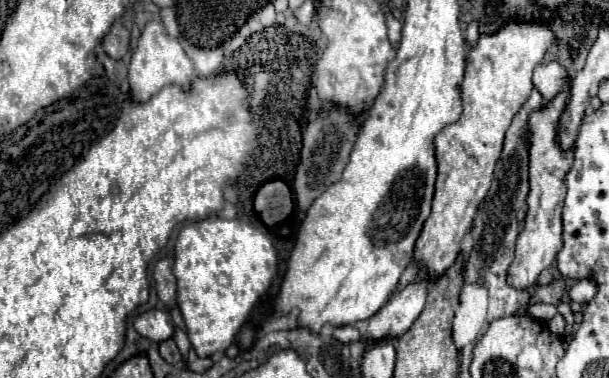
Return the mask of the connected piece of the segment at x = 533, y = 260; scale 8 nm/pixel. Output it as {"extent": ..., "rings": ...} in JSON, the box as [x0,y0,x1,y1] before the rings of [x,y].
{"extent":[506,84,570,288],"rings":[[[566,84],[562,94],[530,122],[530,132],[534,138],[534,146],[530,146],[530,194],[528,194],[528,212],[524,220],[524,228],[516,240],[516,256],[508,268],[506,282],[514,288],[530,288],[536,284],[538,276],[552,266],[556,254],[562,248],[562,198],[566,196],[566,186],[562,186],[562,174],[570,170],[570,158],[562,158],[558,154],[558,146],[554,146],[554,122],[558,122],[558,114],[562,114],[562,106],[566,106],[566,98],[570,96],[570,86]]]}

